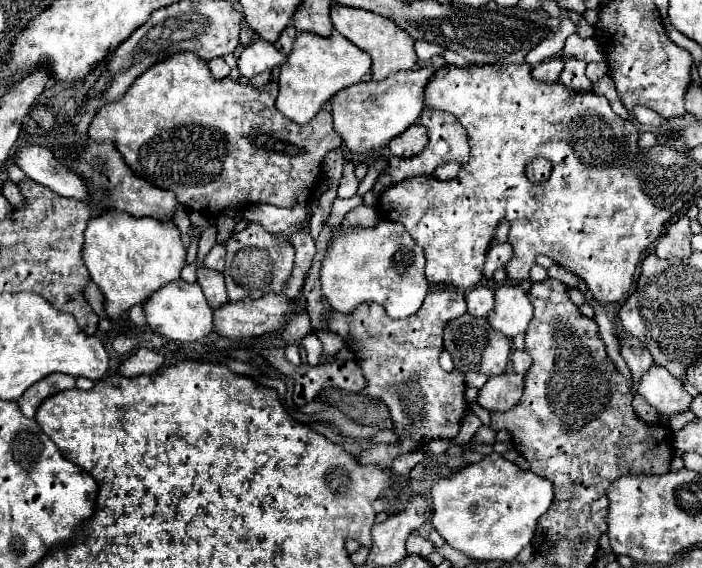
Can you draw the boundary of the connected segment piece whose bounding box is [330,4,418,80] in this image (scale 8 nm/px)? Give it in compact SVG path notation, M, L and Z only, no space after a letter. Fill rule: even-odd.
M334 4L332 6L332 24L334 28L346 36L352 44L356 44L360 50L368 52L372 58L372 68L370 68L370 76L372 80L382 80L386 76L390 76L392 72L398 70L414 70L418 56L414 52L414 40L412 36L398 28L392 20L368 12L368 10L360 10L360 8L350 8L350 6L342 6L342 4Z

